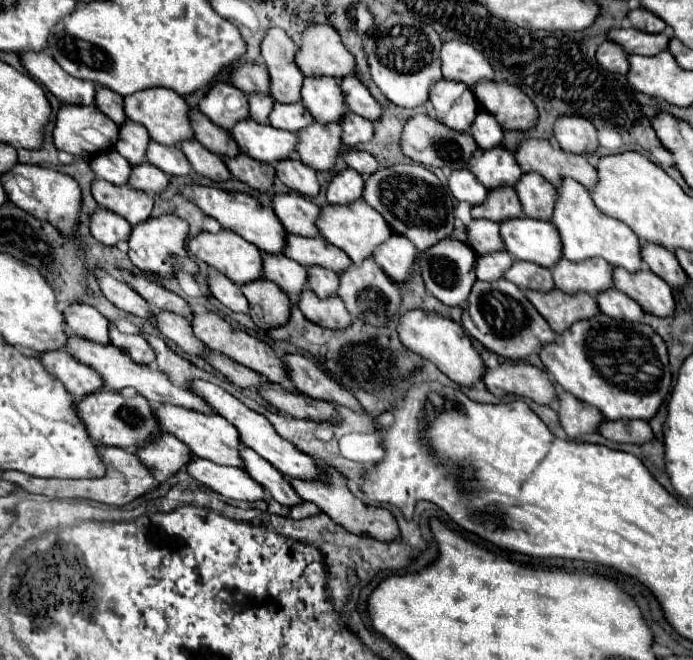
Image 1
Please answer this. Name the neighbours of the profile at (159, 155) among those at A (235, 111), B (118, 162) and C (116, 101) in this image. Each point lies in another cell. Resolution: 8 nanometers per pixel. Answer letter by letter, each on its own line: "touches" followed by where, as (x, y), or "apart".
A: apart
B: apart
C: apart

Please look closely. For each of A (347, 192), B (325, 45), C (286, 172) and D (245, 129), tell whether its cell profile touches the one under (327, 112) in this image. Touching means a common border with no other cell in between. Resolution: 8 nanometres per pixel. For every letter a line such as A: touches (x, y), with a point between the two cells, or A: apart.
A: apart
B: touches (322, 76)
C: apart
D: apart

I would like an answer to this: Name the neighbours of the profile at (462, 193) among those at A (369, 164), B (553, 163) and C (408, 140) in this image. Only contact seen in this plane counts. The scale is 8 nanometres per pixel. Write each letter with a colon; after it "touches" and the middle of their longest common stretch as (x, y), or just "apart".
A: apart
B: apart
C: touches (458, 168)

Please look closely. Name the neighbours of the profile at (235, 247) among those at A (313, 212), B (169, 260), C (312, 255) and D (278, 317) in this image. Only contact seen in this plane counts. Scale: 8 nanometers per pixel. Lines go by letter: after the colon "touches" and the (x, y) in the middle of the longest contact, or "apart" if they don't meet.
A: apart
B: touches (187, 246)
C: apart
D: touches (251, 281)

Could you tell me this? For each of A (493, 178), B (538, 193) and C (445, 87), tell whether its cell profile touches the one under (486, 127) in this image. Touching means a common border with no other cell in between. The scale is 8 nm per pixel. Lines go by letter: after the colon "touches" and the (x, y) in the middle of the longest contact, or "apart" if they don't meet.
A: touches (489, 150)
B: apart
C: touches (473, 122)

